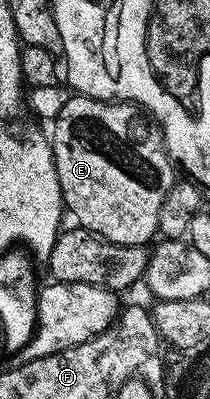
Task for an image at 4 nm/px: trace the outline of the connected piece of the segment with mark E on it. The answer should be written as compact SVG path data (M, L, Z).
M73 95L63 111L51 121L51 127L55 171L59 175L61 200L68 216L70 213L80 228L105 241L148 246L158 236L159 213L175 184L175 163L165 150L161 126L154 123L140 105L131 101L100 101L94 97Z

